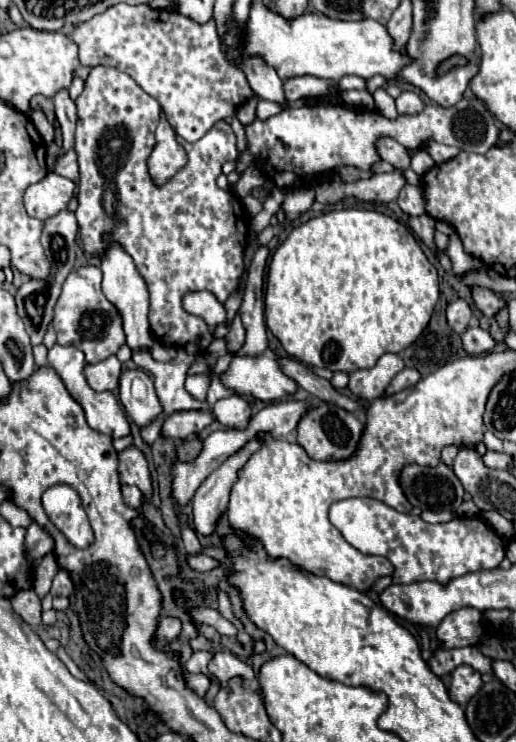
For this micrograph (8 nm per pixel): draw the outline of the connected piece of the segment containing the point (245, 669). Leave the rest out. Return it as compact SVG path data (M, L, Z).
M215 652L213 660L209 662L209 672L215 674L221 680L221 684L227 684L227 680L233 676L241 676L247 686L255 682L253 670L231 652Z

